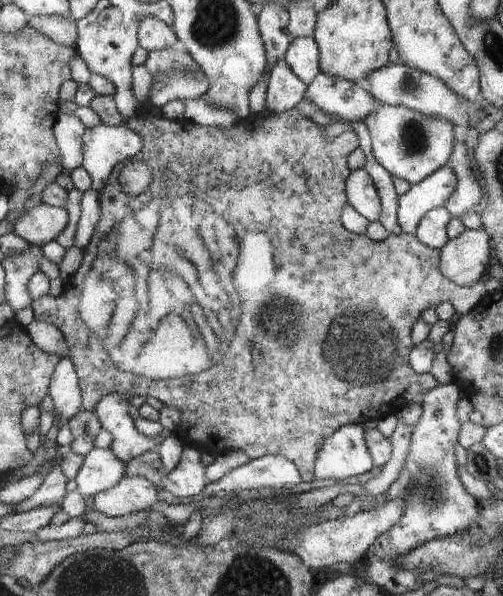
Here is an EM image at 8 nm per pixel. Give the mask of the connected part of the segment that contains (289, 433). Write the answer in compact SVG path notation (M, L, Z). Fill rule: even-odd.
M97 95L90 106L107 125L128 123L142 137L144 148L130 160L145 162L153 172L153 184L144 196L152 200L154 196L164 196L168 188L174 188L172 192L176 194L182 192L180 188L190 188L186 192L192 192L196 197L202 196L200 192L206 192L206 200L210 198L210 204L216 204L216 214L226 218L226 222L232 224L232 228L238 232L242 254L234 282L236 290L240 292L244 310L228 351L222 358L222 366L216 363L214 368L198 376L159 381L121 371L115 365L103 340L82 320L80 300L84 280L88 272L93 270L92 264L96 260L100 242L106 239L116 224L122 222L122 218L134 216L145 207L136 204L148 204L137 196L132 198L134 204L128 204L128 200L124 202L128 214L126 210L106 208L108 188L122 192L120 184L116 184L124 168L124 164L120 163L115 167L109 182L99 191L103 215L92 237L92 244L86 250L82 270L67 280L62 296L46 295L34 300L31 306L36 321L55 324L62 331L69 346L68 356L72 358L79 376L84 411L95 411L105 396L116 393L128 398L153 396L164 406L172 406L183 414L184 421L173 432L182 439L185 446L195 445L214 456L224 455L229 450L243 450L251 460L266 455L282 455L298 466L304 481L312 482L316 479L318 453L325 440L334 432L347 424L362 425L396 414L405 406L420 403L423 394L438 385L429 372L415 373L408 362L410 350L415 347L410 336L414 321L426 307L435 307L441 303L450 303L456 316L468 314L486 294L483 280L467 287L454 284L439 270L440 250L427 247L414 235L404 232L401 235L391 234L385 241L376 242L366 234L358 234L345 227L341 216L349 204L347 180L351 170L348 168L348 156L356 148L361 148L361 138L356 131L346 131L333 142L326 142L318 128L319 124L295 108L280 113L264 112L262 126L254 128L250 124L248 129L242 120L233 127L221 129L199 125L186 118L168 120L161 113L156 114L152 122L146 122L141 115L124 121L115 98ZM346 312L354 312L350 314L350 322L334 324L338 316Z

